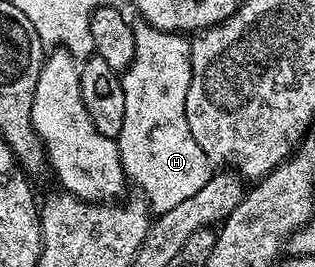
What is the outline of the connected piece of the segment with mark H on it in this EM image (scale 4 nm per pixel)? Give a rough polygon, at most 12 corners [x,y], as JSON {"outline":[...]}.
{"outline":[[139,20],[121,163],[154,213],[213,164],[187,124],[190,41]]}

